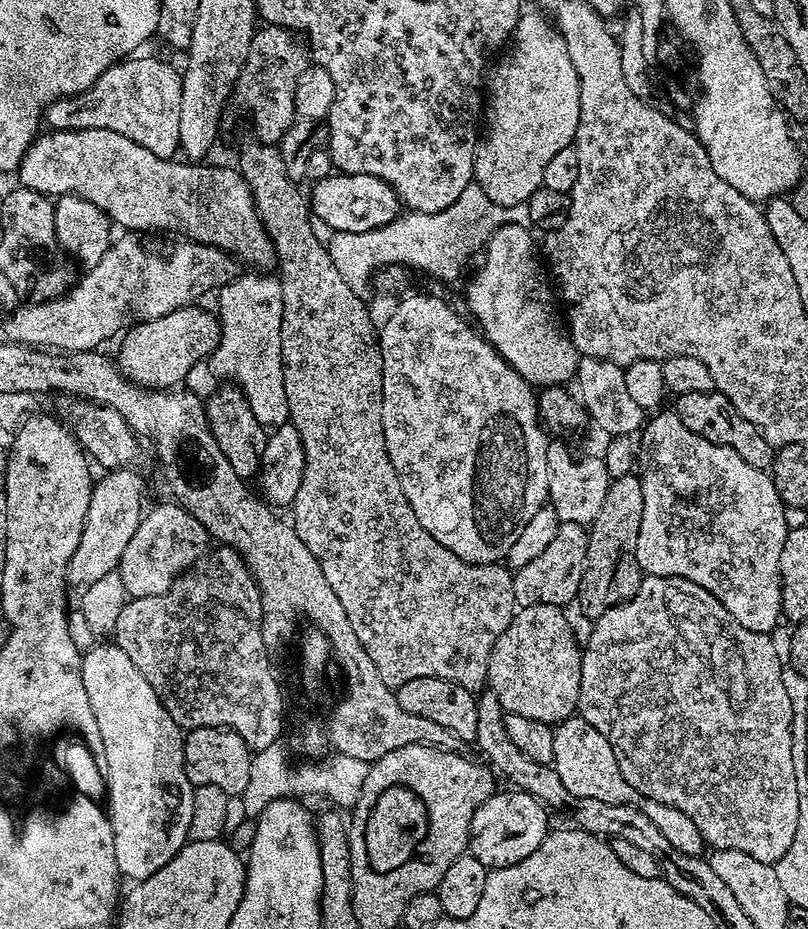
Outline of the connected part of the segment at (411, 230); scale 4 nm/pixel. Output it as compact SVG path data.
M473 180L446 210L434 214L410 210L401 213L386 226L362 230L362 234L332 232L332 240L327 241L328 253L334 266L338 266L338 274L342 274L344 280L360 290L367 286L368 275L372 271L375 273L391 267L412 267L440 280L454 280L470 256L476 251L479 253L497 229L506 224L527 225L528 214L527 204L502 207L501 204L494 203L484 185Z

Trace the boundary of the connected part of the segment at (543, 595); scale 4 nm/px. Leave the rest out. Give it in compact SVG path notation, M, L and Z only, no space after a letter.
M562 522L558 526L557 534L551 540L550 546L531 559L526 566L515 569L512 581L514 582L514 598L520 608L538 606L542 603L567 606L580 595L580 581L578 579L584 570L588 559L588 528L583 524Z

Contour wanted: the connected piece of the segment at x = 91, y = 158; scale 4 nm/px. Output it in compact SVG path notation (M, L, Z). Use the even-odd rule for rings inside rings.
M65 128L63 130L48 130L43 134L37 135L29 146L27 154L22 158L18 169L19 183L25 188L33 188L36 192L42 192L49 198L59 198L69 194L75 194L82 197L83 200L94 202L96 206L108 213L109 220L113 225L122 227L124 230L140 230L136 228L165 228L166 231L172 232L177 228L181 232L181 237L194 240L198 244L212 244L216 248L220 248L224 252L235 254L245 265L257 264L257 269L268 270L273 267L276 260L276 249L273 245L271 236L268 235L267 229L264 228L263 221L260 220L259 213L256 212L255 198L252 196L251 189L248 188L244 177L240 175L235 167L232 168L212 168L207 172L206 169L200 168L199 163L183 162L184 164L176 164L175 159L163 160L158 158L158 154L150 154L150 150L146 150L146 146L138 146L138 142L134 142L130 138L126 138L126 134L118 134L109 128Z

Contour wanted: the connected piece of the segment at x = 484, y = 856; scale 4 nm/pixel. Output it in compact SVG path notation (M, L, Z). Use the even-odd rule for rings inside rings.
M519 790L507 791L497 791L486 802L482 802L470 822L467 851L490 870L505 868L522 862L522 858L530 858L530 854L542 846L550 831L549 809L530 794Z

